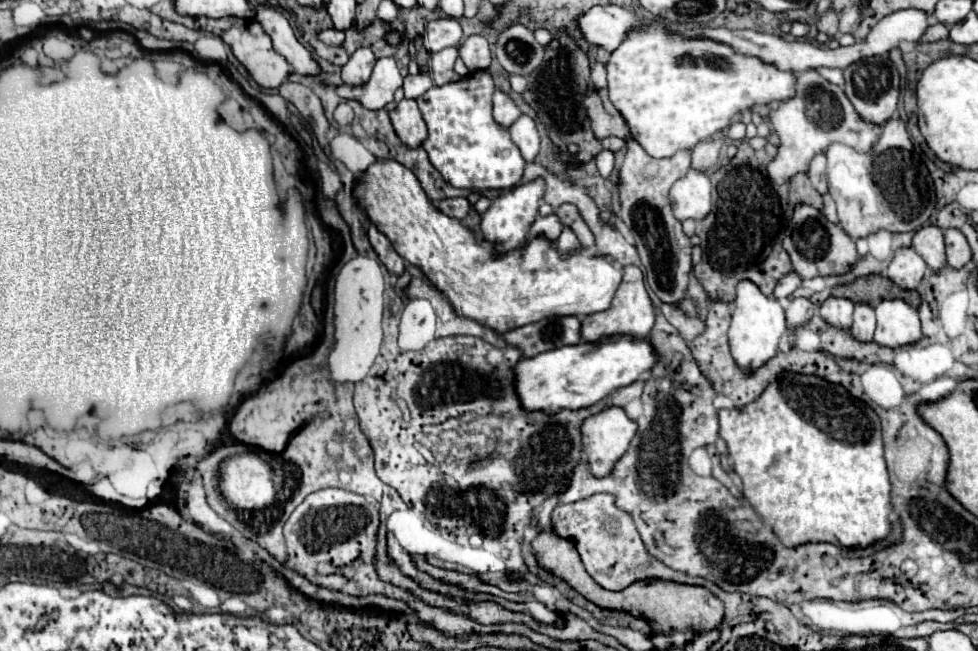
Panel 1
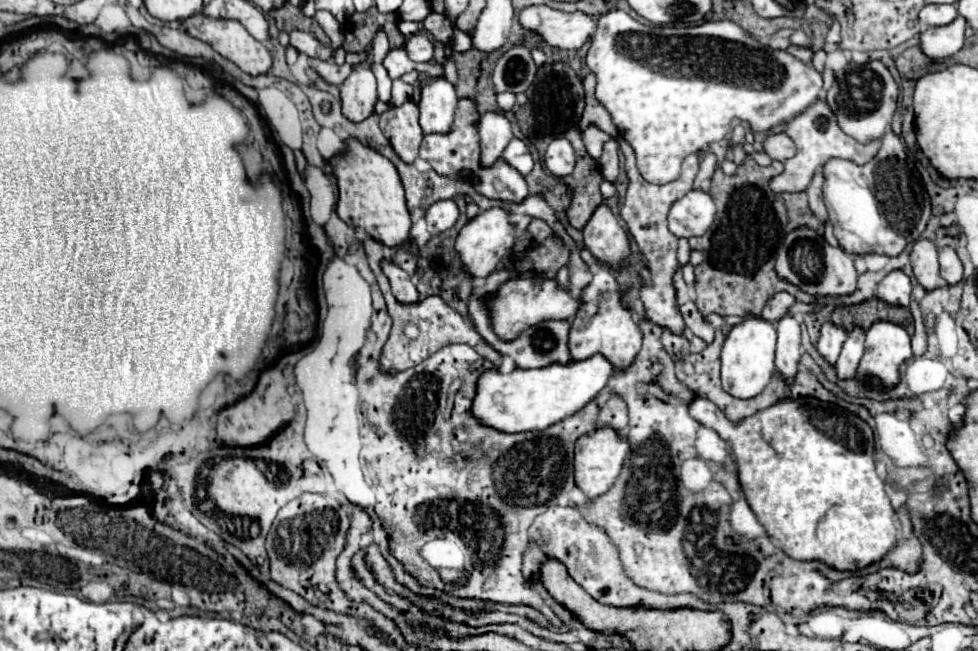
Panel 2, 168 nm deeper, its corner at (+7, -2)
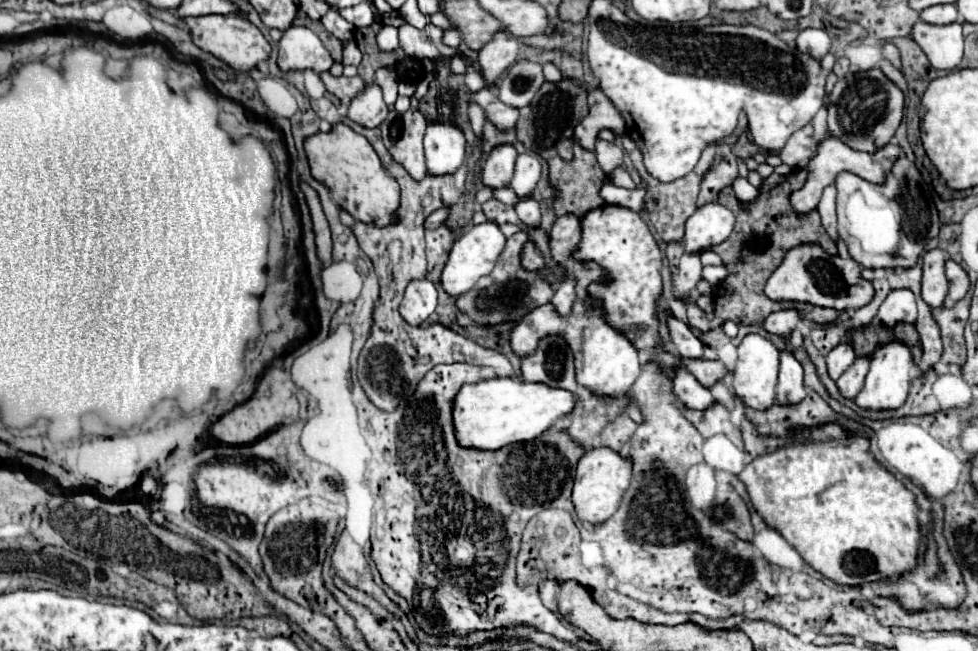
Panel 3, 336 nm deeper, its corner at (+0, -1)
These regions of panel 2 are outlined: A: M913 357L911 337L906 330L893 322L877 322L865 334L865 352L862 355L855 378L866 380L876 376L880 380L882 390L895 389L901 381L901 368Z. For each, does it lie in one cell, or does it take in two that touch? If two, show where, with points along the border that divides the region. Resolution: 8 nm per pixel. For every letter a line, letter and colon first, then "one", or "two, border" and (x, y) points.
A: one

